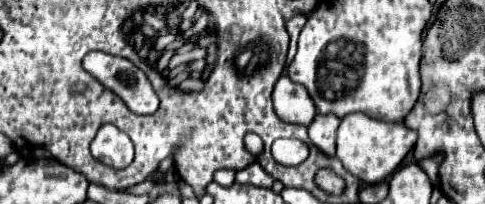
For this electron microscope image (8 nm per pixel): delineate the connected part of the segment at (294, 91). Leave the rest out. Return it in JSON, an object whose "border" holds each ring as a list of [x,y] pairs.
{"border":[[[283,74],[273,88],[273,108],[281,120],[305,126],[309,126],[317,114],[305,86],[293,84],[287,74]]]}

